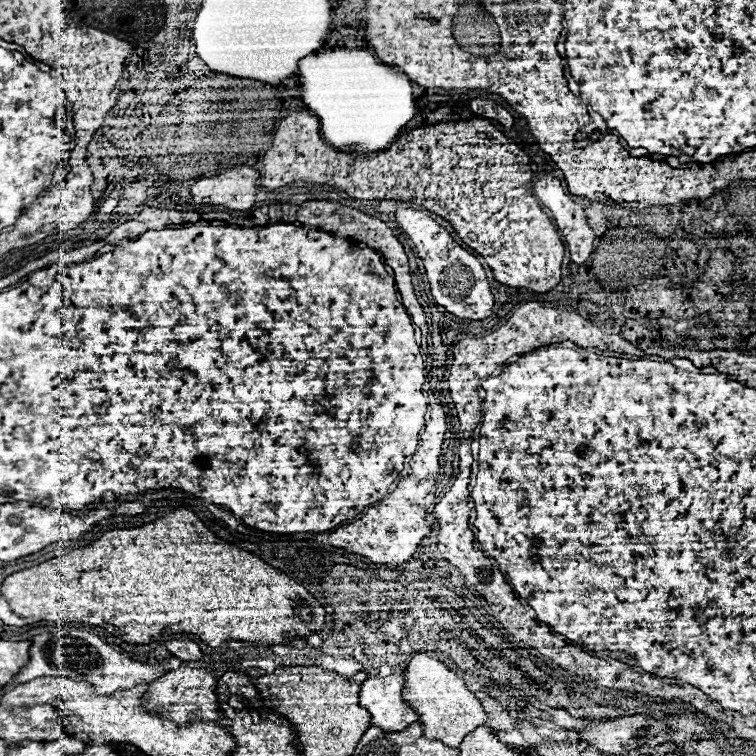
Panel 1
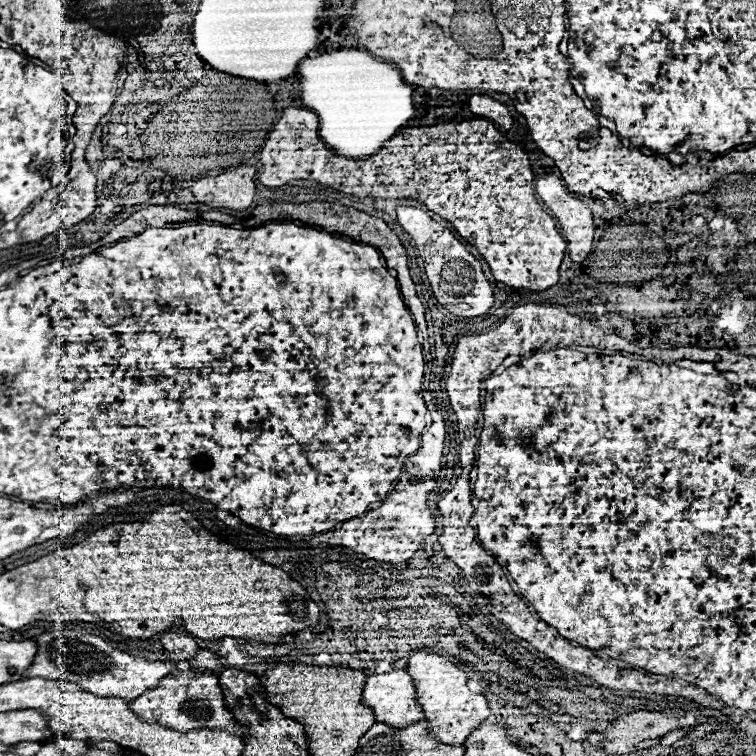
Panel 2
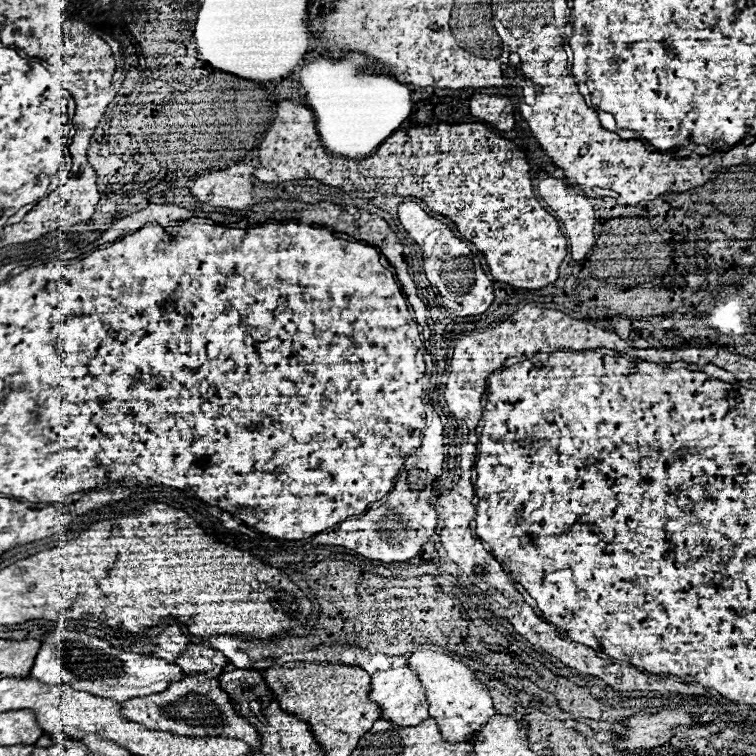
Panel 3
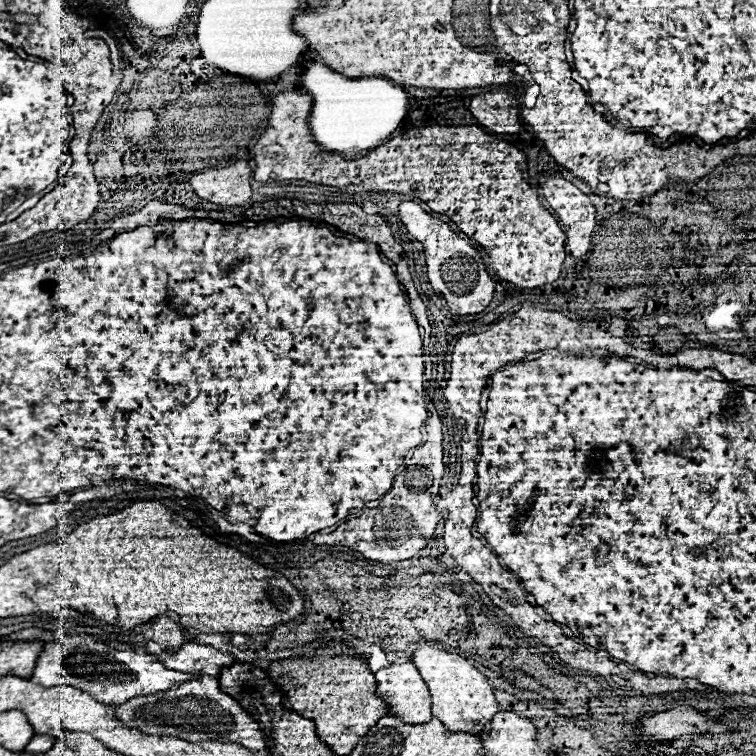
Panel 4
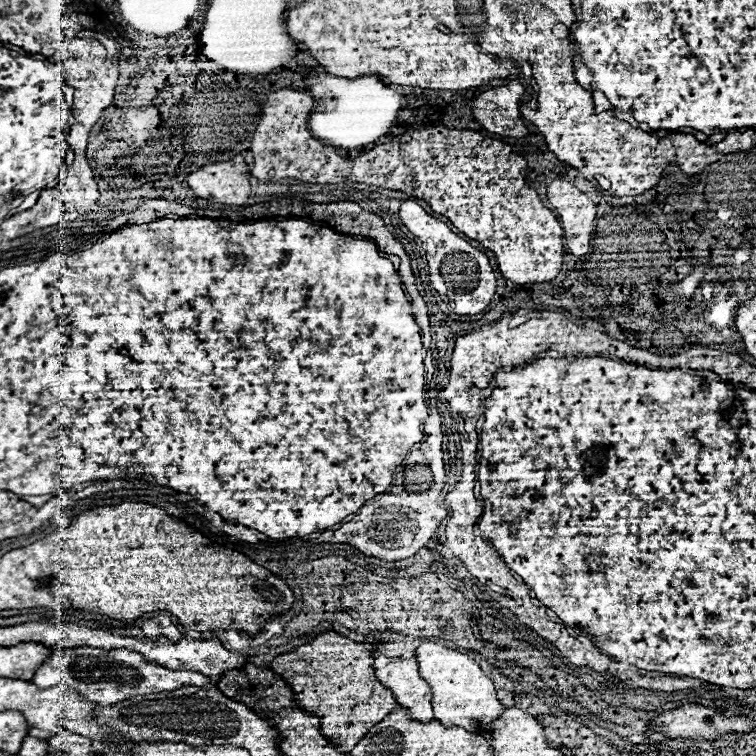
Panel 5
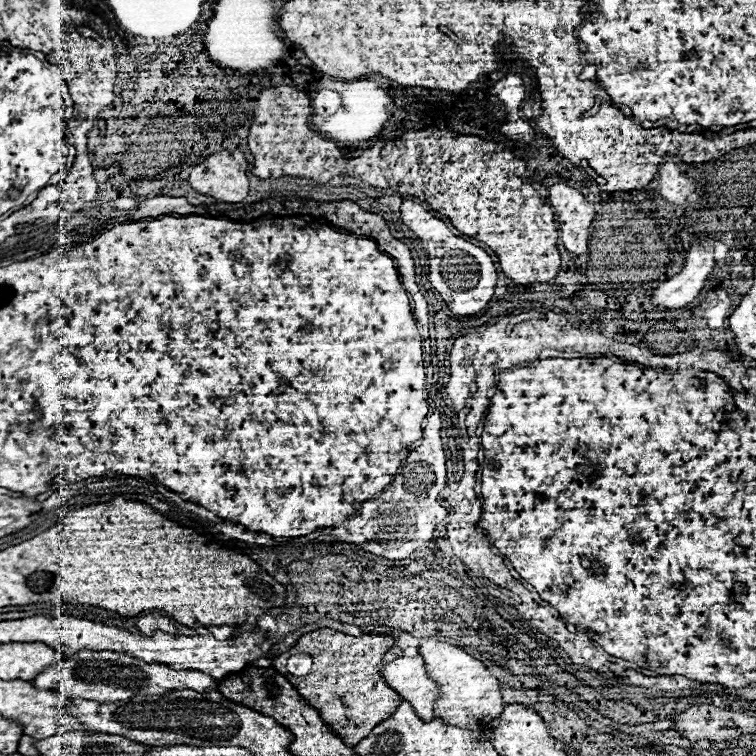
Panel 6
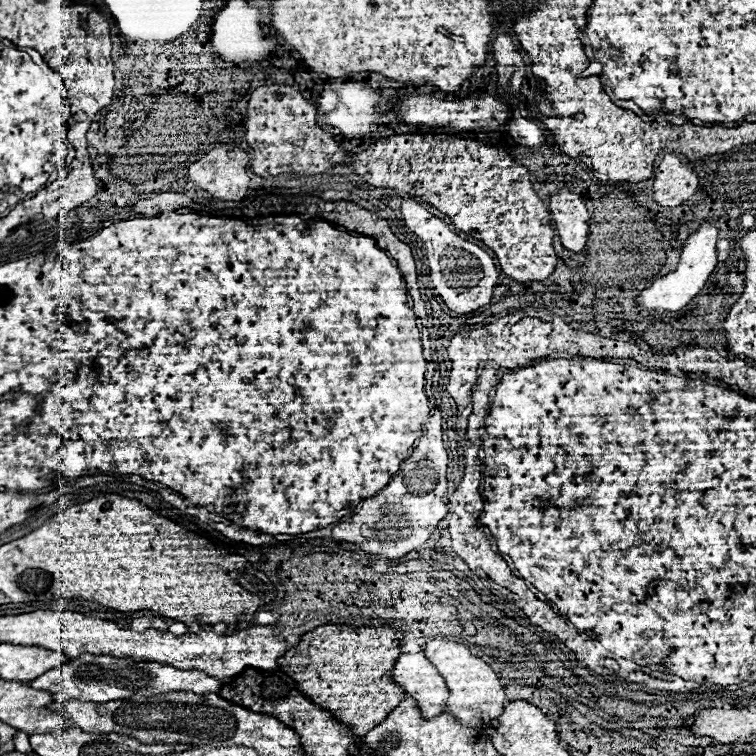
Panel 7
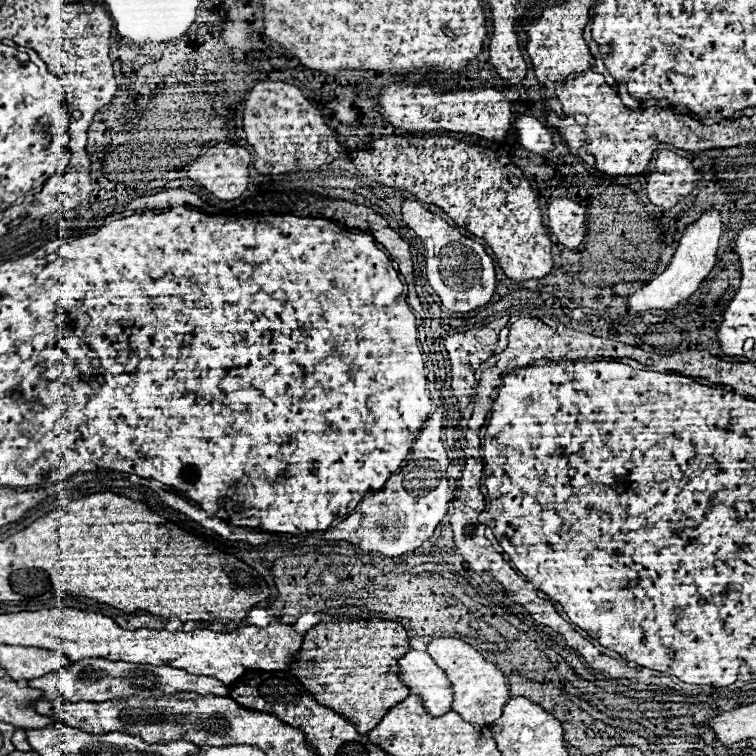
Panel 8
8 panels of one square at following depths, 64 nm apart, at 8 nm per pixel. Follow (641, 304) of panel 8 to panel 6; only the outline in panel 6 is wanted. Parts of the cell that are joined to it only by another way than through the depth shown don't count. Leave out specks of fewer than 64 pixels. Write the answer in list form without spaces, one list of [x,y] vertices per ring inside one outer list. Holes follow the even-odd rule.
[[[702,238],[702,242],[694,242],[692,248],[688,250],[684,270],[668,278],[654,290],[652,304],[664,306],[668,310],[684,308],[704,288],[704,282],[712,268],[714,268],[714,240]]]

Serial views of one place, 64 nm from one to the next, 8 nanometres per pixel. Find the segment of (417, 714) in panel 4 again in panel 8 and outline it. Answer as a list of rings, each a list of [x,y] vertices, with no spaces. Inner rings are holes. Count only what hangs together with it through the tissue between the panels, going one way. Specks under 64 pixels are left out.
[[[406,652],[398,660],[398,668],[400,680],[408,686],[410,694],[420,696],[430,716],[440,716],[452,710],[452,686],[442,668],[438,668],[426,652]]]

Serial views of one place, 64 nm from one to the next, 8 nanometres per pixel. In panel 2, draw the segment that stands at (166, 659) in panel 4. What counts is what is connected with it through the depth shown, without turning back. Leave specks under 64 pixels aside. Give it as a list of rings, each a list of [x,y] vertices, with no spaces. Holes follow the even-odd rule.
[[[198,650],[198,656],[192,658],[192,660],[186,660],[186,664],[190,666],[190,670],[212,670],[212,672],[218,672],[218,668],[220,668],[216,654],[208,652],[208,650]]]

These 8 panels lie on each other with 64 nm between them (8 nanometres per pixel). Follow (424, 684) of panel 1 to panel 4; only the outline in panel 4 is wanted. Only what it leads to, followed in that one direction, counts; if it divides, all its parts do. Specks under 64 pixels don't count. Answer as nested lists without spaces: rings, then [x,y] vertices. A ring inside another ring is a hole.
[[[422,644],[414,654],[412,662],[418,668],[420,676],[430,688],[432,696],[432,716],[438,718],[446,732],[466,732],[466,734],[480,734],[482,728],[492,720],[498,712],[498,702],[494,700],[492,686],[488,678],[484,678],[470,660],[450,654],[446,650],[438,650],[432,644]]]

